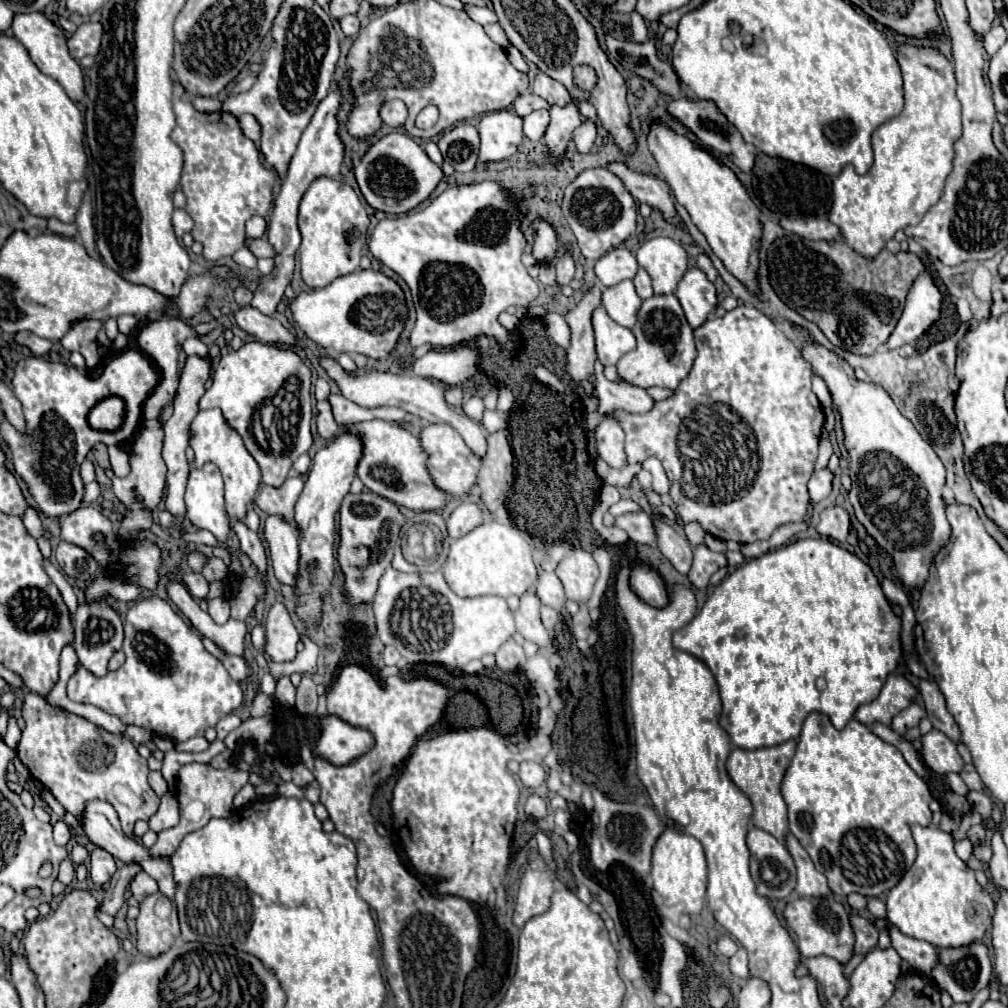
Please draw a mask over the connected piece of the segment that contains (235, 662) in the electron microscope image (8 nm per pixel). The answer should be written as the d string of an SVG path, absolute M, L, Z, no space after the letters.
M229 656L229 660L223 660L223 666L227 668L229 676L237 682L243 682L251 674L251 666L247 664L247 660L241 660L241 658L235 658L235 656L233 658Z

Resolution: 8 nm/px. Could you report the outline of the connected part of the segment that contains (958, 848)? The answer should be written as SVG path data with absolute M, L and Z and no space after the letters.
M964 839L954 843L956 854L967 863L969 857L972 855L973 844L969 839Z

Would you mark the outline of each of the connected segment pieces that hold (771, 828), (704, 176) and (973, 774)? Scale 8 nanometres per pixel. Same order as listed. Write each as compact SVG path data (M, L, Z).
M789 740L779 746L771 748L761 748L761 750L743 750L743 748L733 748L729 758L727 758L727 774L733 780L733 784L751 800L753 804L753 816L751 822L757 828L763 828L765 832L779 836L783 842L785 834L789 832L787 828L787 804L779 792L779 784L783 780L783 774L789 766L789 760L795 754L795 740Z
M661 124L651 126L647 144L677 202L685 206L693 224L703 232L715 256L721 258L725 268L753 296L759 296L759 250L763 236L763 224L759 220L761 212L733 170L719 164L707 150L695 146L685 136L679 136Z
M969 766L967 770L963 770L959 776L969 786L969 790L977 790L977 792L985 792L987 790L985 784L983 784L983 780L981 780L981 776L979 776L979 772L973 766Z

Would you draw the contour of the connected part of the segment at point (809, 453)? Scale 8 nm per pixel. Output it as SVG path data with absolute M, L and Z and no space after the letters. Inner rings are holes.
M739 304L737 308L729 310L723 318L707 318L705 324L693 330L697 342L697 358L689 376L673 390L673 394L665 400L655 402L655 408L647 414L617 414L621 426L625 430L625 454L629 464L641 463L648 456L655 456L661 460L667 476L671 480L671 498L677 504L677 512L681 520L699 522L705 532L719 540L735 540L739 544L767 540L779 526L791 522L805 522L809 510L809 496L807 496L807 480L813 474L813 464L817 458L817 444L823 424L823 412L817 396L811 392L811 366L801 358L799 346L763 312L759 312L753 304Z

